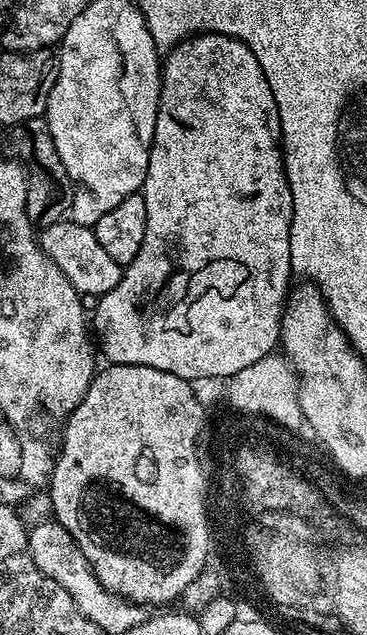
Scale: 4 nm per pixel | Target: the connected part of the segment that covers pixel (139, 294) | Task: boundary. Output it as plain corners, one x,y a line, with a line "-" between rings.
198,33
182,39
180,45
164,56
161,96
143,194
147,205
147,233
143,237
143,245
139,245
139,253
135,253
133,260
124,264
119,285
100,296
96,300
97,308
91,311
91,323
95,328
100,354
102,351
110,364
147,365
190,381
225,381
239,373
239,369
247,369
247,365
255,365
255,361
274,354
279,347
281,313
291,287
289,279
293,275
289,240
293,198
285,176
279,109
275,105
275,97
271,97
271,85
267,85
267,77
263,77
263,69
259,69
259,61
255,61
255,53
251,53
241,39
230,35

